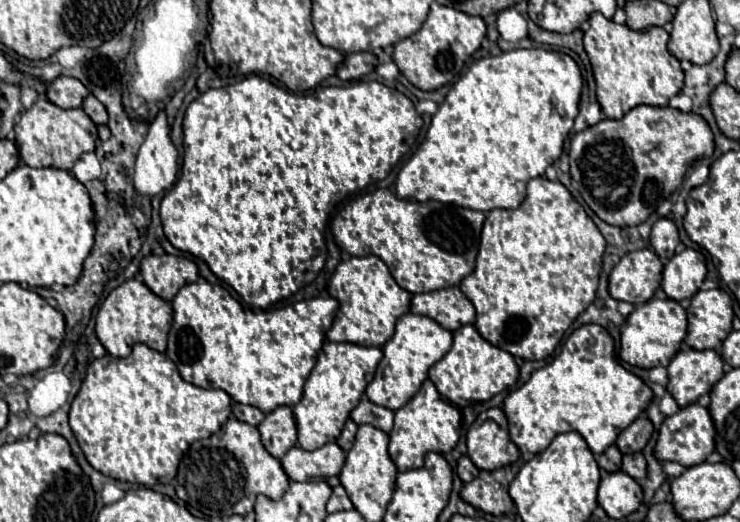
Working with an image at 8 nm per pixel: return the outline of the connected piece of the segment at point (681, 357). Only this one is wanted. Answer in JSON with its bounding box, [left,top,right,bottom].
[666,348,724,408]

